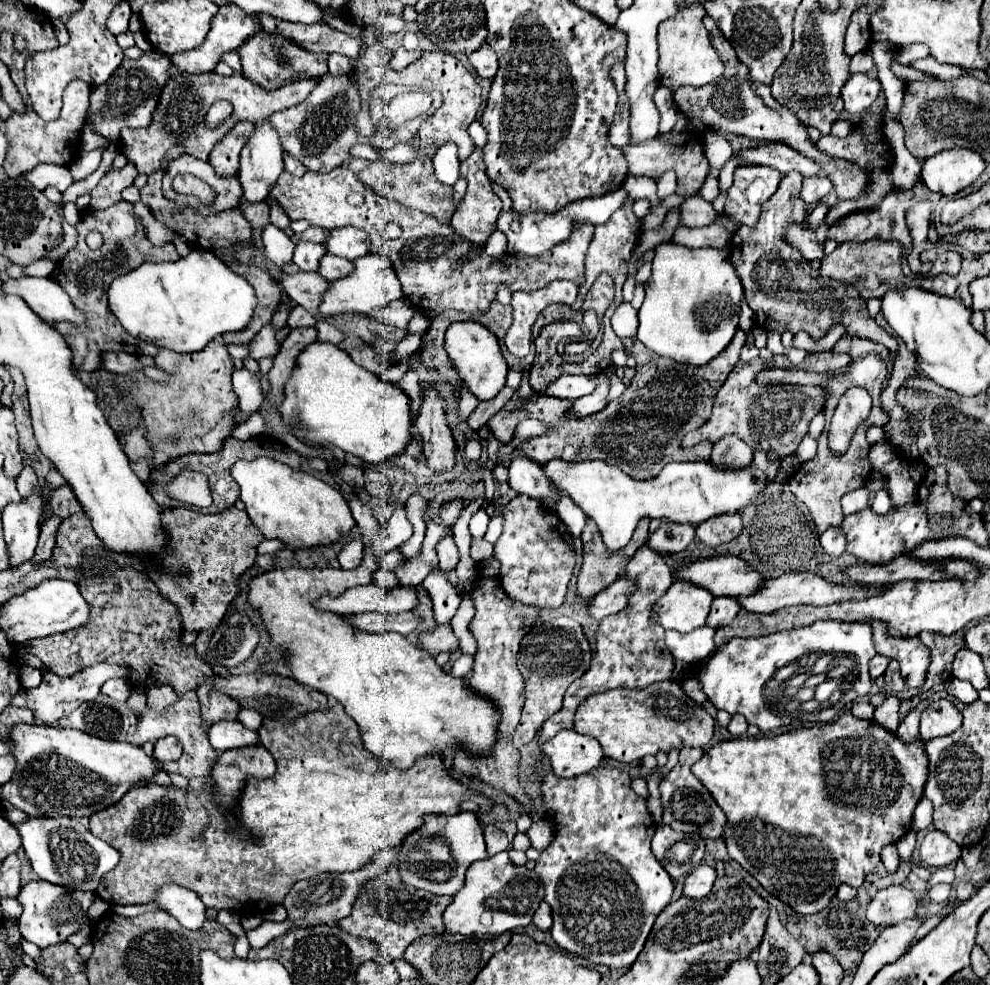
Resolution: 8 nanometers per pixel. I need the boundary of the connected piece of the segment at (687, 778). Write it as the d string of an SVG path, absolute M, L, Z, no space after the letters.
M683 747L679 755L679 763L669 771L669 775L659 783L661 791L661 805L663 805L663 817L659 825L667 825L673 831L681 831L687 835L699 835L703 839L721 839L725 831L725 813L717 807L715 799L709 795L709 791L699 783L699 779L691 773L691 765L697 763L703 757L703 749Z

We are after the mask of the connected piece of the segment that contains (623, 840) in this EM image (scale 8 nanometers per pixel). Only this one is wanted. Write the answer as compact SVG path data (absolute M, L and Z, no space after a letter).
M597 769L571 779L545 775L541 783L547 813L555 819L555 839L537 859L535 873L545 885L545 901L553 909L551 937L561 949L609 969L627 969L635 963L657 915L673 895L673 881L651 851L655 823L645 799L633 793L629 783L629 775L617 769Z

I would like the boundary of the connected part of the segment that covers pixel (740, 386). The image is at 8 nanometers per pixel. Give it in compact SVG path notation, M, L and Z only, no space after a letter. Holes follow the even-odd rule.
M753 363L735 365L735 369L729 373L727 381L719 389L719 395L715 397L711 419L705 425L701 425L699 429L693 429L683 437L681 445L685 449L689 449L705 439L715 443L717 439L721 439L723 435L729 435L729 433L739 435L751 449L755 449L757 445L761 445L765 451L775 449L779 453L779 457L785 457L797 449L801 439L807 435L811 419L823 409L825 399L817 399L817 387L755 385L757 371L759 371L759 367L753 367ZM817 403L821 403L821 407L817 407Z

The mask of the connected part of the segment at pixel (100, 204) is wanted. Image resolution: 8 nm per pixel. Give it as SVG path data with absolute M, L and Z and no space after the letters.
M127 163L119 171L107 171L99 185L91 191L91 207L95 207L95 211L101 211L111 207L111 201L121 201L121 191L133 183L135 175L137 169L133 167L133 163Z

